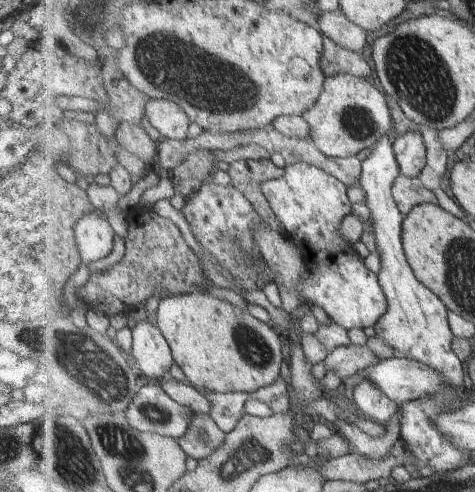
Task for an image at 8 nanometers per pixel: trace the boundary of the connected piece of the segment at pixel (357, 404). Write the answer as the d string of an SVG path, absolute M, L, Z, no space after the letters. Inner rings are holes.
M363 379L353 391L352 408L359 408L359 414L366 414L376 423L387 426L388 420L398 412L401 406L391 400L371 379Z

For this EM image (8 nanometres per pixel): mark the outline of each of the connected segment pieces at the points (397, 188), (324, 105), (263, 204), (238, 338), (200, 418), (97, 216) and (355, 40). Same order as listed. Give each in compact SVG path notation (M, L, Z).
M399 175L392 186L392 193L404 216L408 215L417 205L425 203L437 204L437 194L431 192L419 178Z
M347 72L327 76L326 80L327 82L315 106L303 115L312 128L311 140L314 141L320 151L336 159L357 156L361 150L373 148L393 130L393 118L391 118L391 112L387 106L387 98L385 98L384 92L375 88L371 79L358 77L352 72Z
M261 159L259 161L235 161L231 163L228 170L232 176L232 184L242 190L243 194L246 194L246 197L254 203L254 207L259 211L266 224L278 232L282 231L283 235L289 235L289 232L283 228L280 218L275 214L262 189L262 184L273 179L280 179L286 173L286 168L287 164L279 168L270 159Z
M189 293L169 296L160 301L156 321L172 348L174 362L186 374L187 383L197 390L228 392L255 392L261 386L271 386L283 370L281 338L269 322L262 322L251 314L217 299L213 295Z
M198 413L195 414L187 434L178 441L185 454L199 462L215 454L217 448L225 444L225 435L226 432L219 428L211 415Z
M87 213L76 224L76 239L84 263L101 260L113 250L115 230L101 213Z
M324 13L318 28L346 49L362 54L367 46L367 31L358 24L351 22L345 13Z

